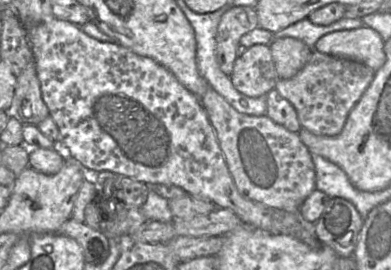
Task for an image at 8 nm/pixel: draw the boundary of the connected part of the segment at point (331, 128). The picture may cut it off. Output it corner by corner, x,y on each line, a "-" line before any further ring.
313,50
305,66
290,79
278,79
274,90
288,100
297,112
303,129
318,136
341,133
350,111
374,79
375,71
366,64

